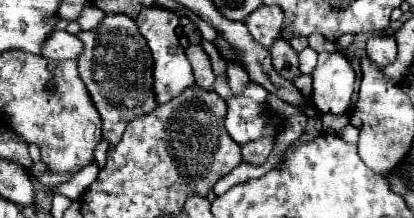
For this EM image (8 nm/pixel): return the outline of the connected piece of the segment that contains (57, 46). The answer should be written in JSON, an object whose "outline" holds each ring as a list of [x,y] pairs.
{"outline":[[[56,30],[52,38],[48,38],[48,50],[44,48],[44,58],[48,60],[76,60],[82,52],[82,40],[78,36],[68,34],[66,30]]]}

